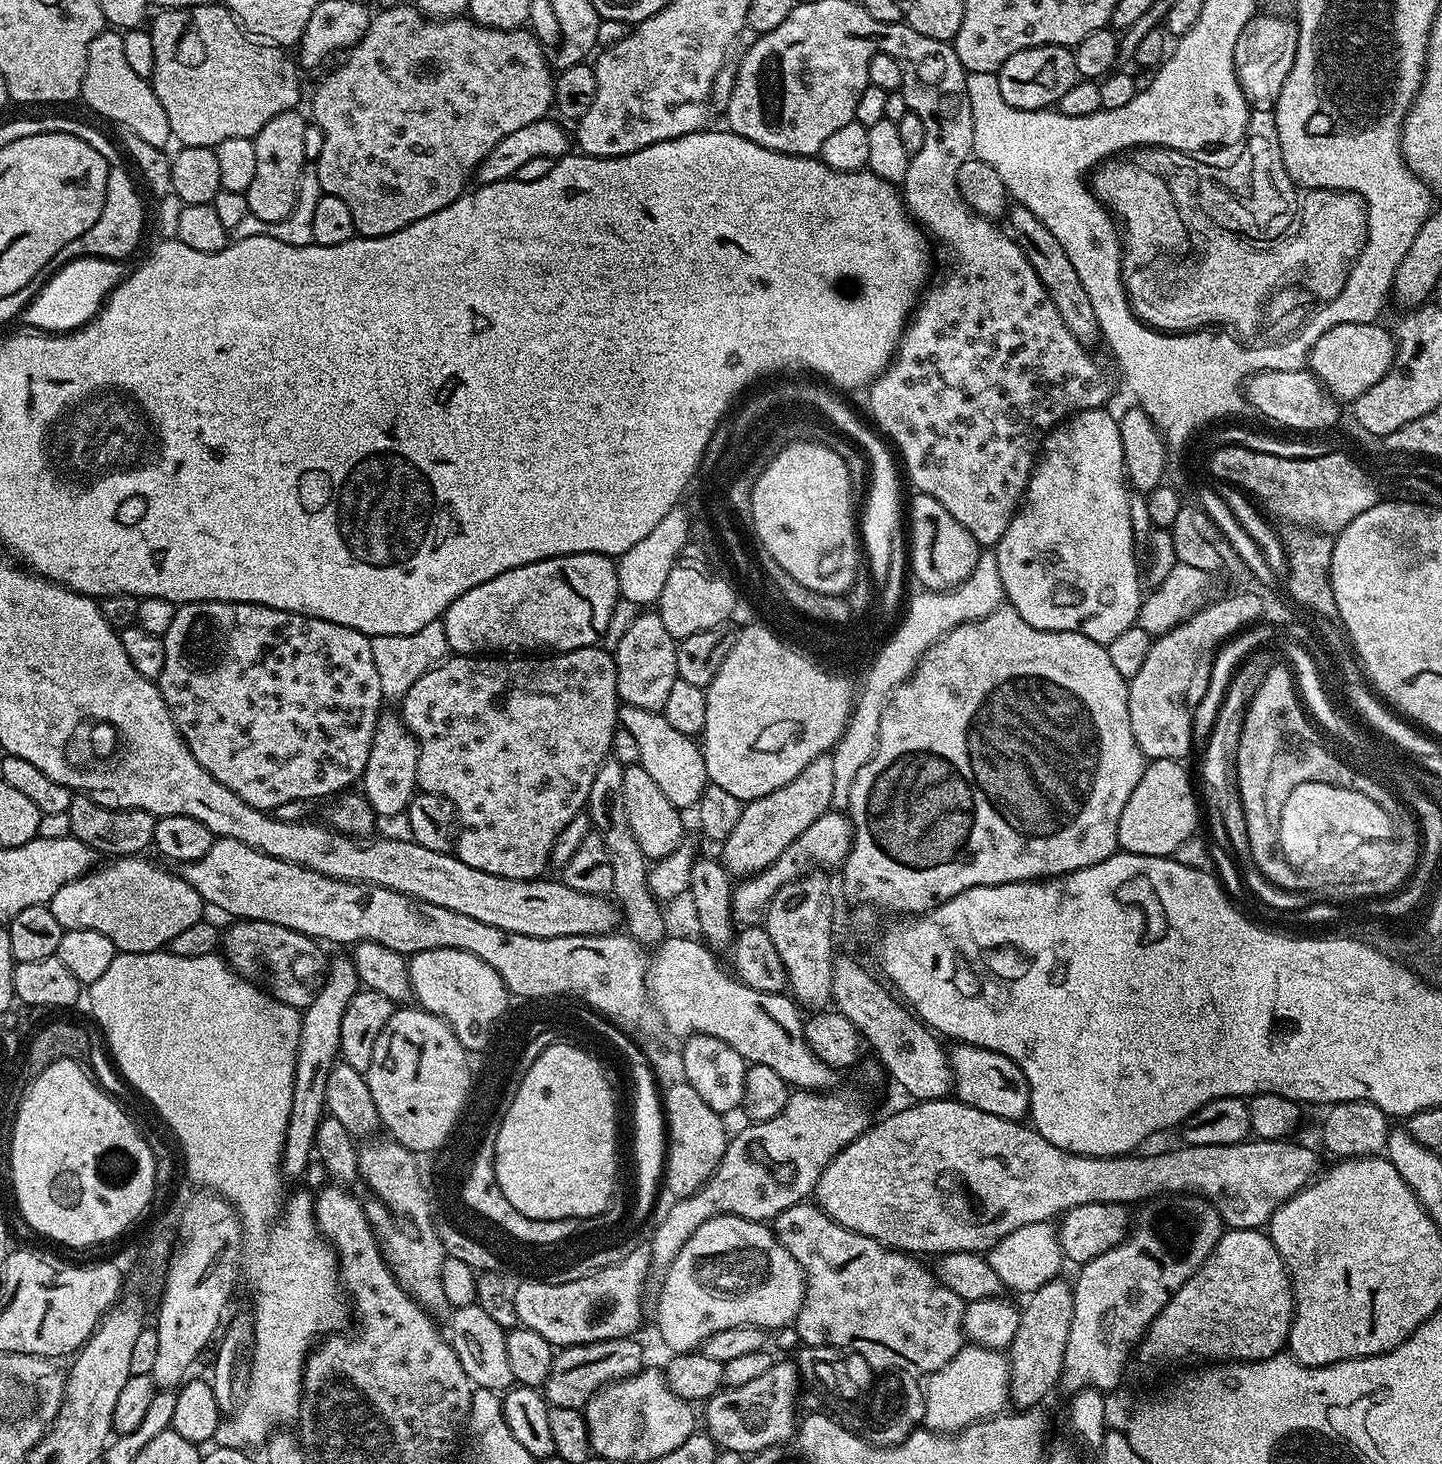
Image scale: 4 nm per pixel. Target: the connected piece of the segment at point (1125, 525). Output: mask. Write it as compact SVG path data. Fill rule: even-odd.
M1103 407L1077 412L1045 436L1020 507L1006 526L1006 534L994 545L1007 603L1030 626L1077 632L1105 646L1137 623L1142 601L1142 568L1136 565L1138 539L1130 526L1130 488L1124 474L1120 421L1108 411Z

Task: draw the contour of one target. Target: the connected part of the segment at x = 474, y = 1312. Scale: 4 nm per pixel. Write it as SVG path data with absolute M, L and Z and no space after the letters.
M477 1303L470 1306L462 1306L461 1308L452 1308L448 1328L446 1324L446 1336L452 1345L454 1354L458 1354L458 1362L462 1366L462 1370L466 1370L466 1374L472 1379L476 1388L485 1388L497 1394L503 1394L513 1387L514 1381L510 1374L510 1361L506 1355L506 1338L507 1331L498 1326L498 1322L494 1322L494 1318L490 1318L490 1314L486 1314L486 1310L482 1310Z

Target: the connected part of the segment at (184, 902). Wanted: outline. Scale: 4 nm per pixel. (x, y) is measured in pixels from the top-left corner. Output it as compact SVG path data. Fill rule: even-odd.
M143 855L121 856L108 862L108 865L80 876L76 880L66 882L58 894L54 894L51 902L54 918L66 930L98 930L98 934L106 934L110 942L114 942L117 953L121 952L158 952L167 949L172 938L189 929L194 923L202 920L206 911L204 899L175 871L167 872L156 864L144 860Z

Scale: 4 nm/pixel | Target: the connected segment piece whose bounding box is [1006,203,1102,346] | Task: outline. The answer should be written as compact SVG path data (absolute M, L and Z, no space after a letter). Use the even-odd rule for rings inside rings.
M1013 203L1007 209L1007 220L1011 235L1024 249L1026 258L1030 266L1034 266L1042 286L1046 286L1054 302L1054 310L1062 314L1062 322L1066 322L1066 330L1070 330L1070 334L1074 334L1074 338L1078 338L1080 344L1093 346L1092 344L1097 343L1099 345L1102 337L1098 317L1094 314L1094 306L1090 302L1090 294L1086 294L1086 286L1082 286L1082 278L1078 278L1070 258L1066 258L1066 250L1062 250L1062 242L1058 242L1058 238L1054 238L1054 234L1050 234L1050 230L1046 230L1044 223L1024 204Z

